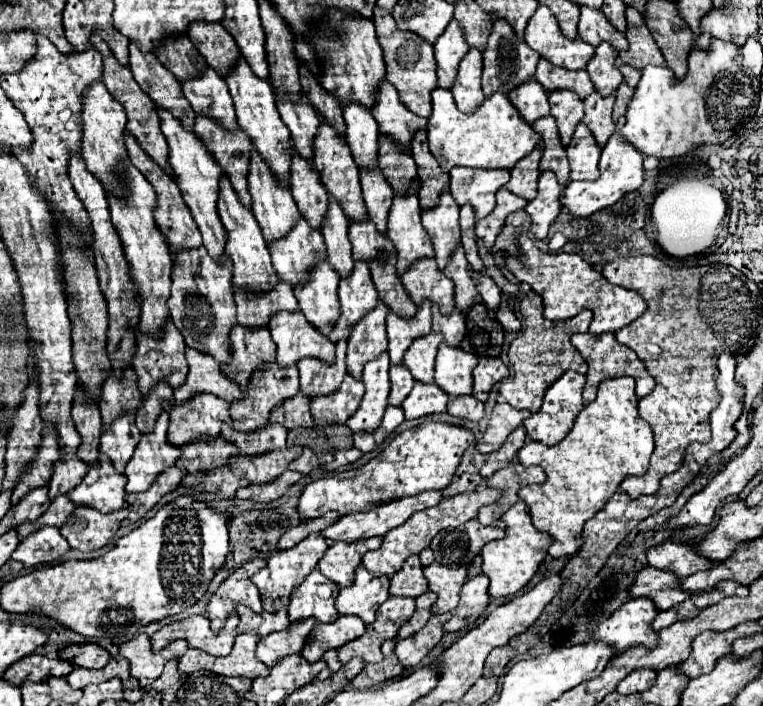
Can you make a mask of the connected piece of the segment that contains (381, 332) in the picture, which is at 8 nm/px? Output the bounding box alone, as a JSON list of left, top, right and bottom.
[347,301,389,379]

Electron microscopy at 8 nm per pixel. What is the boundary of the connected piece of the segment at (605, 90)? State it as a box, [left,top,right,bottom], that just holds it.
[587,43,623,97]

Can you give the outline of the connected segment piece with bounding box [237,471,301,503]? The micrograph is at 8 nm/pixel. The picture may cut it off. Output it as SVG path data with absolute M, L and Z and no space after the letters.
M285 471L279 479L275 479L273 483L265 483L265 485L247 485L241 487L237 491L239 499L249 499L255 503L271 503L275 499L279 499L281 495L287 493L287 489L291 485L295 485L301 479L301 473L295 471Z

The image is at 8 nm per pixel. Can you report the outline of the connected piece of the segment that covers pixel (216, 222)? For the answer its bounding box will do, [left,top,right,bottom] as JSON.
[159,109,225,257]

